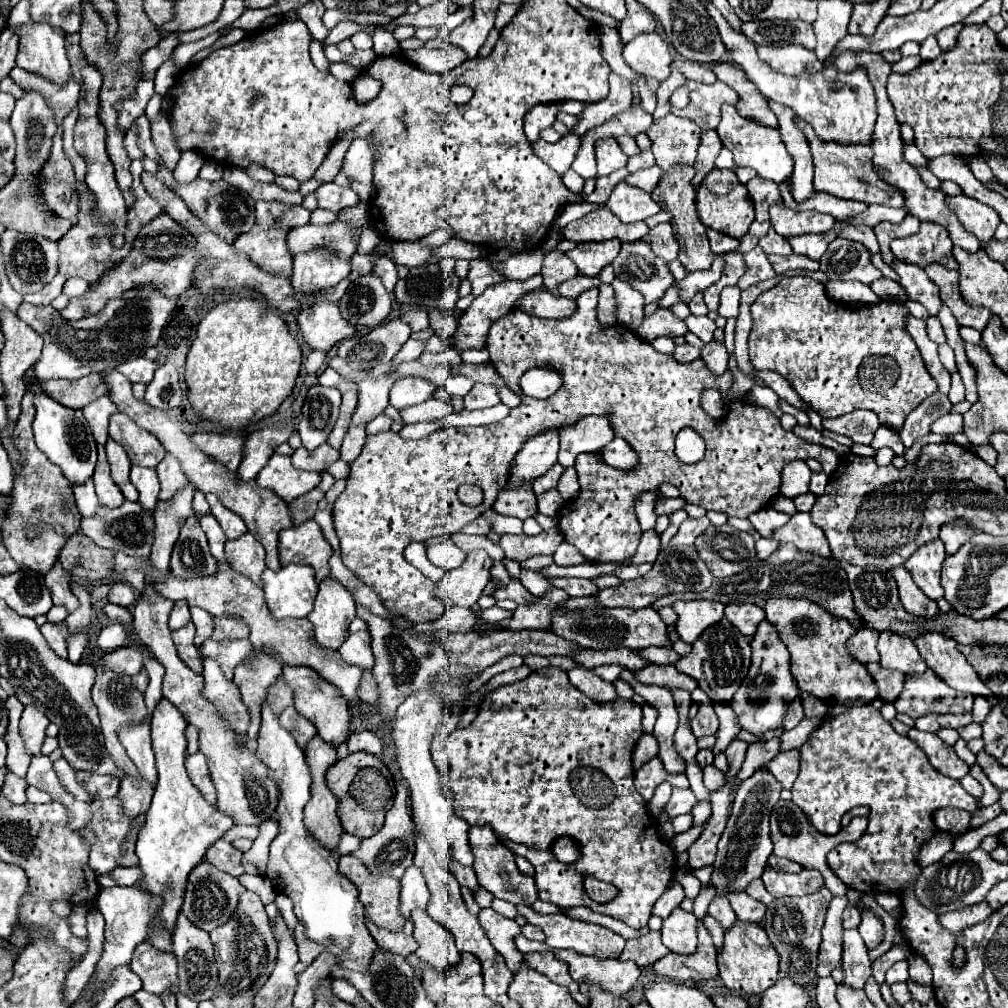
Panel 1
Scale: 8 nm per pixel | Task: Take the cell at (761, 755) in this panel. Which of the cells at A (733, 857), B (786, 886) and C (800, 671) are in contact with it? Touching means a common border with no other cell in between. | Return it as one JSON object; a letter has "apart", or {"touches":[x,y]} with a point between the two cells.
{"A":{"touches":[741,783]},"B":"apart","C":"apart"}

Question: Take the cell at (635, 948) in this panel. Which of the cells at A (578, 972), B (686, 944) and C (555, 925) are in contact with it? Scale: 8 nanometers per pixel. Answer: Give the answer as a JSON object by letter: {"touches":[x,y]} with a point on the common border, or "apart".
{"A":{"touches":[631,961]},"B":{"touches":[663,943]},"C":{"touches":[623,949]}}

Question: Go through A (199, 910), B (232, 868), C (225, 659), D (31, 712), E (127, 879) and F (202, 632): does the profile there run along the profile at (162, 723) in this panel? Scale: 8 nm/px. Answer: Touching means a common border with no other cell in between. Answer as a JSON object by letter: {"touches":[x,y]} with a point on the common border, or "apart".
{"A":{"touches":[186,883]},"B":{"touches":[210,848]},"C":"apart","D":"apart","E":{"touches":[141,874]},"F":"apart"}

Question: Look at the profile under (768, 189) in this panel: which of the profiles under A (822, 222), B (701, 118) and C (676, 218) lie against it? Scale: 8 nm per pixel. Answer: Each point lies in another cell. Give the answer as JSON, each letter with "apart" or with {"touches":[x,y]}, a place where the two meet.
{"A":{"touches":[770,207]},"B":"apart","C":"apart"}

